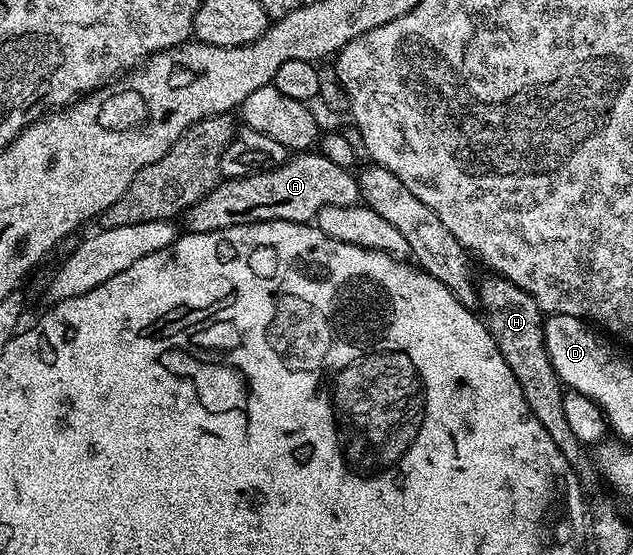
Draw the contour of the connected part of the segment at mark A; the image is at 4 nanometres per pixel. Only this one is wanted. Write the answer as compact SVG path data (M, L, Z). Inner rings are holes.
M298 152L274 170L219 181L208 196L184 211L185 229L192 234L203 234L240 224L276 220L310 224L317 219L320 208L352 206L359 198L358 179L349 169L332 163L319 152Z

